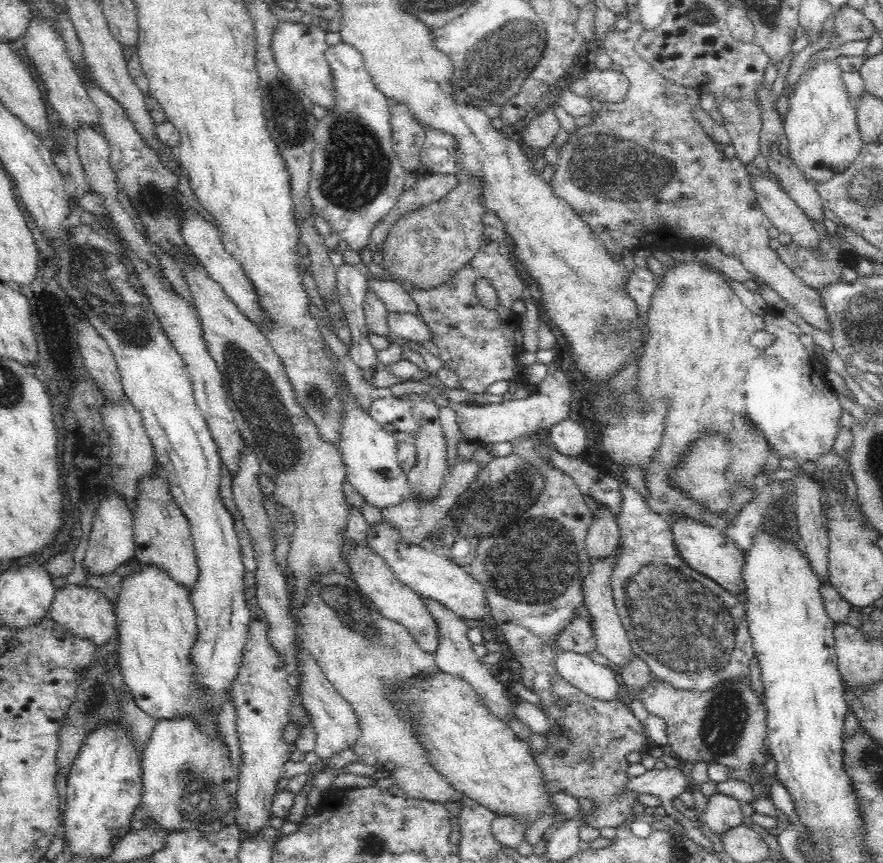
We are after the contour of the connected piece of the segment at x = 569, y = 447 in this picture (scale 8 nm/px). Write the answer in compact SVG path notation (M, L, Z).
M562 420L549 429L549 437L560 454L569 457L586 455L588 439L581 422Z

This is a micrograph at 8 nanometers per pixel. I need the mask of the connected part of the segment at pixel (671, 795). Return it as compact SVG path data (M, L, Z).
M668 766L665 770L648 770L642 776L631 778L626 784L626 791L634 793L650 794L660 799L661 807L667 810L673 809L672 801L680 794L689 790L689 782L683 771Z

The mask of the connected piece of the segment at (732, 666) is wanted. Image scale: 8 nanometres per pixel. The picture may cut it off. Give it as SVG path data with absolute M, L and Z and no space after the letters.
M623 475L616 479L623 500L620 512L615 515L620 536L616 550L610 554L615 559L611 572L611 591L633 655L646 662L652 681L660 681L674 688L707 691L728 679L750 679L750 662L755 652L745 605L737 595L730 594L717 582L685 564L676 546L673 546L669 520L652 512L644 496L636 487L628 484Z

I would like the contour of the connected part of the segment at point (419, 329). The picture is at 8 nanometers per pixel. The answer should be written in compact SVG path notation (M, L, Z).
M389 312L386 323L389 333L396 340L408 340L420 343L422 340L434 341L422 316Z

